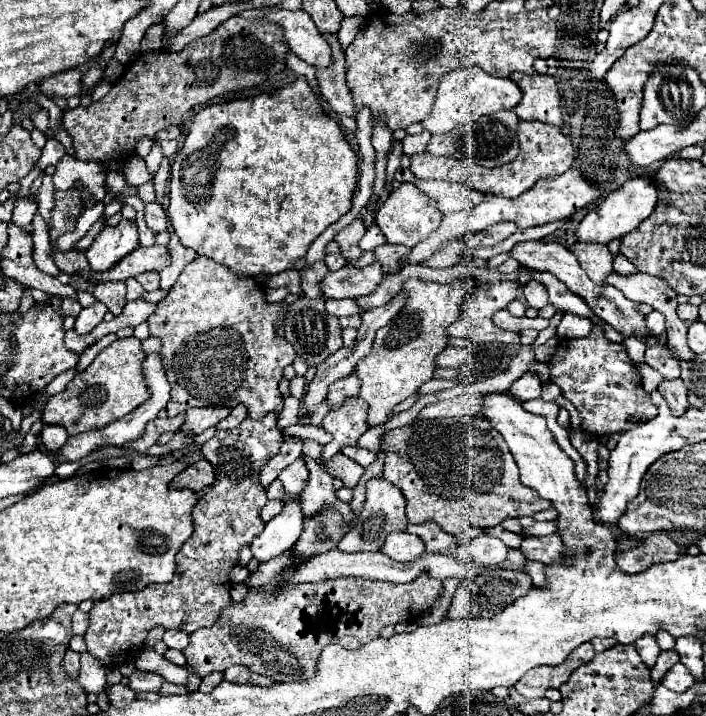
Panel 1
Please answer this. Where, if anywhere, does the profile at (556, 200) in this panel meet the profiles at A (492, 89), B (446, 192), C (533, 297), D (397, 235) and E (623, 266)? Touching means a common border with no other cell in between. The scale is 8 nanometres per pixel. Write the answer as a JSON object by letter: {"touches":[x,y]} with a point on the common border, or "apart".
{"A":"apart","B":{"touches":[466,208]},"C":"apart","D":{"touches":[429,234]},"E":"apart"}

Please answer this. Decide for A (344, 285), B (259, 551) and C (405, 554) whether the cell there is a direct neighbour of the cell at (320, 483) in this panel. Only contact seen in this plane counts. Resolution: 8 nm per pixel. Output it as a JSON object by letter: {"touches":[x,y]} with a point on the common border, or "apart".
{"A":"apart","B":{"touches":[301,509]},"C":"apart"}

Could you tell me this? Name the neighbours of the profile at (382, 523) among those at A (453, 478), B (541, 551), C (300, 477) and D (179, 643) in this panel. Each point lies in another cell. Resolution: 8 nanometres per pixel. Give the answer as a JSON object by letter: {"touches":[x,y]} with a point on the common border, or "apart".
{"A":{"touches":[401,493]},"B":"apart","C":"apart","D":"apart"}

